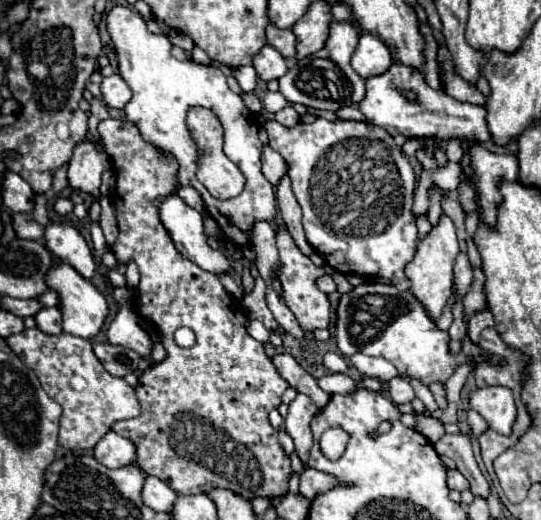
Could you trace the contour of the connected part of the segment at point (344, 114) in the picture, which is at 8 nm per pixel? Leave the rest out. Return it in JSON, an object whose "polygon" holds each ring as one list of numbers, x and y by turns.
{"polygon":[[342,107,340,111,336,111,336,115,340,119,348,119,348,121,364,121,368,123,368,119,362,115,362,111,358,107]]}

